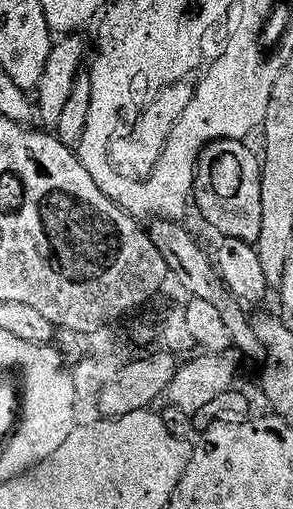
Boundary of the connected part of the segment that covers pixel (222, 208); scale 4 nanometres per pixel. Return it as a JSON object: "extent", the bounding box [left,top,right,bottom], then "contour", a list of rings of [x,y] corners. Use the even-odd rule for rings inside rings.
{"extent":[194,139,263,243],"contour":[[[222,139],[216,143],[210,143],[199,154],[199,167],[195,171],[194,206],[199,206],[203,219],[215,231],[220,231],[223,239],[236,239],[246,243],[255,243],[261,237],[261,181],[263,169],[258,154],[247,148],[246,142],[238,139]]]}

